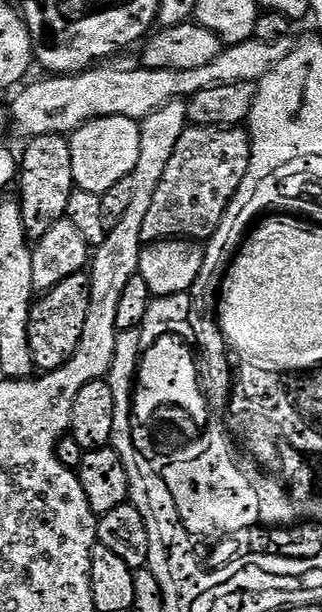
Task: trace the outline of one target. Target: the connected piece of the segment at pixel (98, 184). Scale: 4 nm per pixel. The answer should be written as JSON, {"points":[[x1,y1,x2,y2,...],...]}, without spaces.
{"points":[[96,118,73,131,68,141,74,183,80,189,100,196,123,177,124,170,121,169,125,165,128,167,136,155,139,149,139,126,132,118]]}

